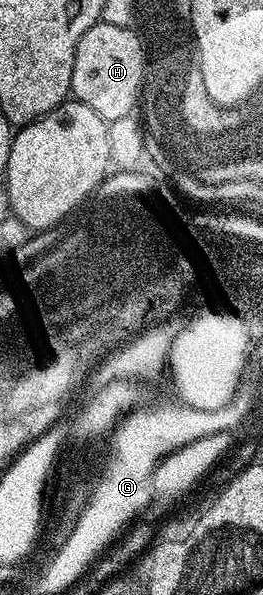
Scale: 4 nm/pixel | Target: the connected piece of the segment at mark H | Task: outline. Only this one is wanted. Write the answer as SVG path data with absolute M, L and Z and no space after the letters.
M101 21L92 25L76 45L70 90L77 102L88 105L107 124L125 115L134 115L143 94L147 52L141 34L130 27Z

